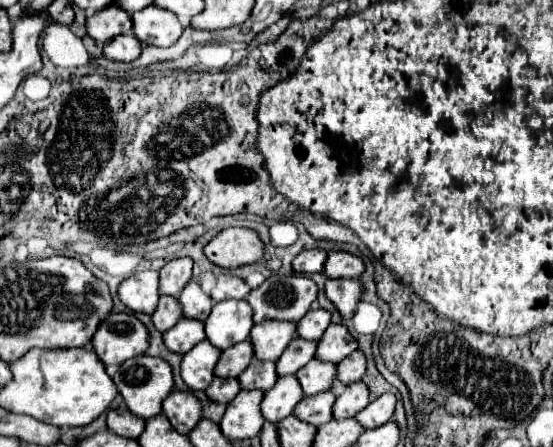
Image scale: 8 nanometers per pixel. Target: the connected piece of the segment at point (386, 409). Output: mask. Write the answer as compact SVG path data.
M384 393L378 399L374 399L364 411L360 411L356 415L356 419L366 429L374 429L374 427L380 427L392 419L394 407L396 407L396 397L392 393Z

